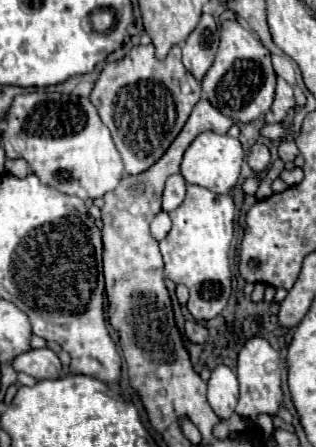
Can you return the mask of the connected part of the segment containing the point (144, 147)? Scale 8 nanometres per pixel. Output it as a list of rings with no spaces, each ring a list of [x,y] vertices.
[[[147,44],[147,46],[133,48],[125,58],[113,62],[113,64],[105,64],[105,68],[101,70],[101,74],[95,82],[95,88],[89,96],[89,100],[97,108],[103,124],[111,130],[113,142],[125,164],[125,172],[131,176],[137,176],[137,174],[149,170],[173,144],[173,140],[181,132],[183,124],[187,122],[193,106],[201,100],[201,84],[185,70],[185,66],[181,62],[179,46],[173,46],[169,50],[167,58],[159,60],[155,56],[155,46]]]

